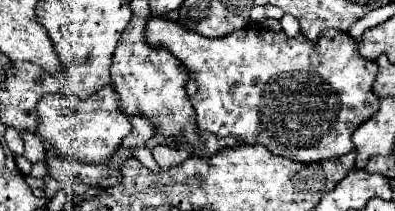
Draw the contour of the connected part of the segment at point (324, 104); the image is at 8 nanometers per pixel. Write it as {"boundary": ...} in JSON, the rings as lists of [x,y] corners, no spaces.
{"boundary":[[[149,16],[145,40],[149,46],[169,50],[193,74],[199,90],[191,104],[197,112],[199,130],[215,136],[235,136],[247,144],[263,144],[273,154],[293,158],[295,162],[309,164],[351,152],[353,130],[379,110],[379,98],[373,94],[377,64],[361,58],[357,42],[343,32],[325,30],[317,42],[309,42],[303,34],[289,38],[285,32],[247,26],[223,38],[203,38],[165,16]]]}

